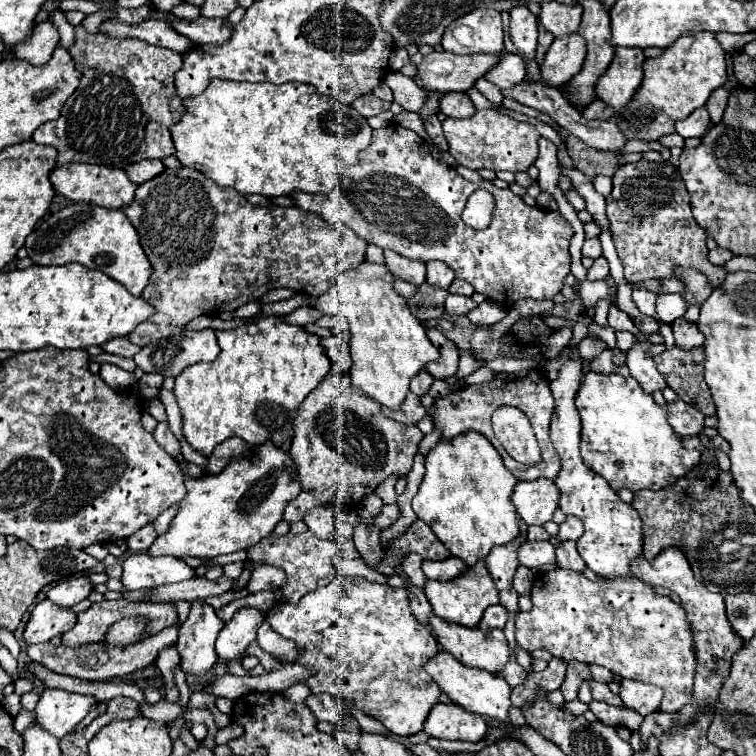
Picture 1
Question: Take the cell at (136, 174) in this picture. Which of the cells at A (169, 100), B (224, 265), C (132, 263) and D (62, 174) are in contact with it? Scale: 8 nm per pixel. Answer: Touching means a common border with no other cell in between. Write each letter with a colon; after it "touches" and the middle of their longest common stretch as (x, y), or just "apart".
A: touches (142, 160)
B: touches (151, 178)
C: apart
D: touches (129, 178)

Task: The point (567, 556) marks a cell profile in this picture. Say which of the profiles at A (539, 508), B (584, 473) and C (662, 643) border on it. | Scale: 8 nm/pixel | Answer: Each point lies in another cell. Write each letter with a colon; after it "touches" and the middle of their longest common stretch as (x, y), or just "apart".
A: apart
B: touches (580, 556)
C: touches (569, 569)

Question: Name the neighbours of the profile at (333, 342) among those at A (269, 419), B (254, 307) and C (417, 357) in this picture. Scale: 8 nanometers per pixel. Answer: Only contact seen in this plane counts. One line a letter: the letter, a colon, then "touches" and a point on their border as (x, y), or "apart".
A: touches (324, 352)
B: apart
C: touches (349, 353)

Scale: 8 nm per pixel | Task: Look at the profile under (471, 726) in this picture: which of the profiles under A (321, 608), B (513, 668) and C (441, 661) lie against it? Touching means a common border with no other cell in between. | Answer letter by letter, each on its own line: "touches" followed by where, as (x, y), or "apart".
A: touches (428, 714)
B: apart
C: touches (469, 712)

